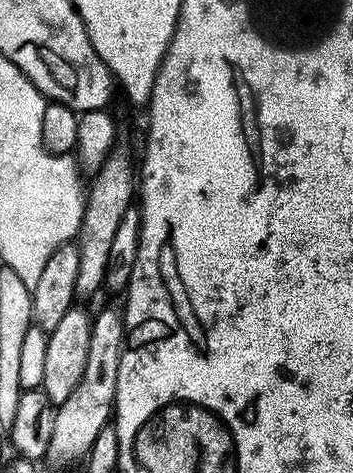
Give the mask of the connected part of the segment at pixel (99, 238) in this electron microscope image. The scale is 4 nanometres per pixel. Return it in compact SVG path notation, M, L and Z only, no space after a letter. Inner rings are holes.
M120 148L110 150L107 160L101 166L101 171L92 175L91 182L93 182L93 187L90 188L85 198L85 214L81 217L79 237L75 242L79 252L79 274L75 276L75 292L77 298L81 300L91 297L97 289L100 291L105 285L105 273L111 256L111 240L114 239L127 208L135 202L135 158L133 162L132 156Z

